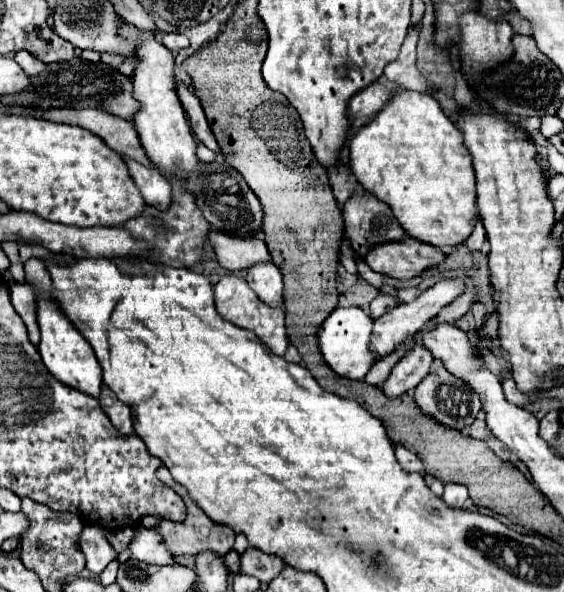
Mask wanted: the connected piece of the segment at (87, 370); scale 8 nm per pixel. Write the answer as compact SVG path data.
M28 258L24 262L24 282L22 284L28 284L36 290L36 316L38 316L38 326L40 326L40 334L42 334L42 342L38 346L38 352L42 356L44 366L50 370L50 374L58 382L62 382L74 390L80 390L88 396L98 398L100 386L102 386L100 364L98 364L90 344L82 338L82 334L74 328L74 324L70 324L66 314L60 310L58 302L50 296L52 280L50 280L50 274L46 270L44 260Z

